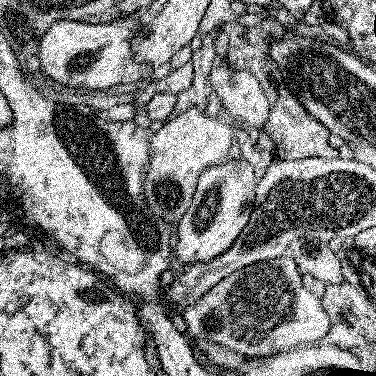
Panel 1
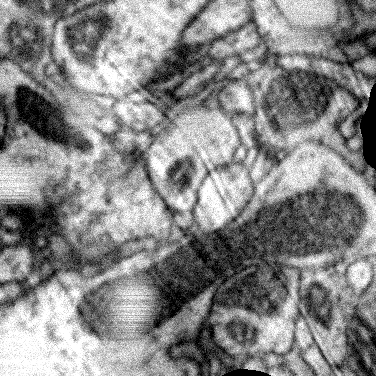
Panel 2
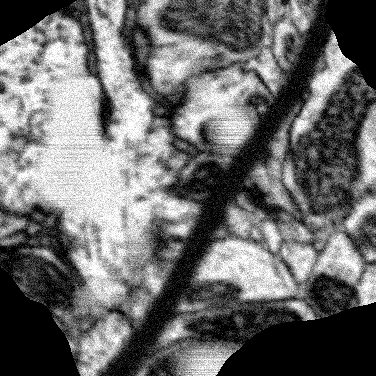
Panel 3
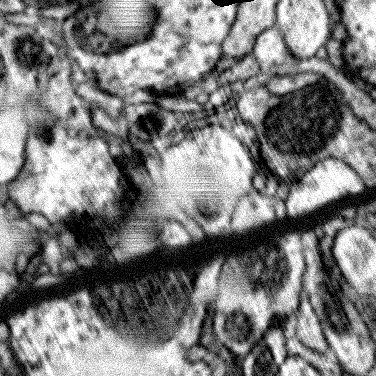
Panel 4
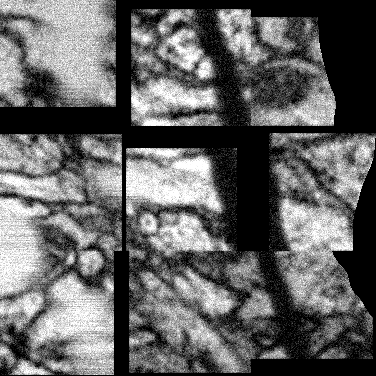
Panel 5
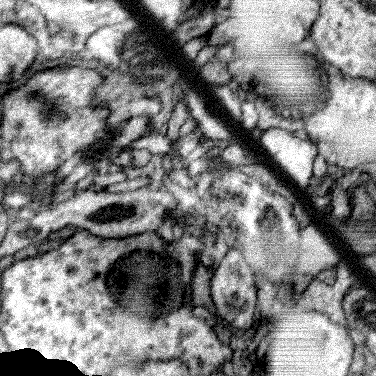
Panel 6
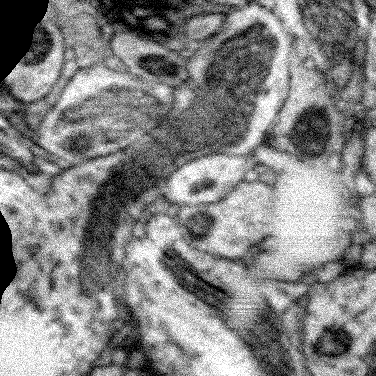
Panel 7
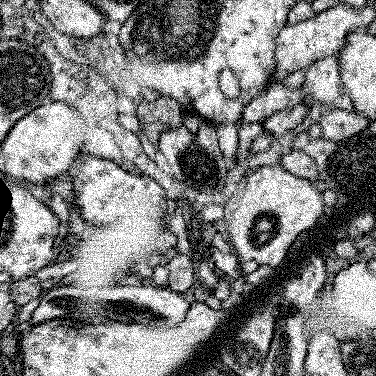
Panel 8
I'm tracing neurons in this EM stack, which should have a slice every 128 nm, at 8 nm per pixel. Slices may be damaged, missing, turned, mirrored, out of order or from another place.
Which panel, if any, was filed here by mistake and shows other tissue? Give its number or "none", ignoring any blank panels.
5

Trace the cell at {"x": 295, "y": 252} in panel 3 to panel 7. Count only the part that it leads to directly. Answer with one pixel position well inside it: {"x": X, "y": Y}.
{"x": 375, "y": 215}

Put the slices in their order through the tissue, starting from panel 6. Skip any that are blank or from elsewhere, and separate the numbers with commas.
6, 8, 4, 2, 7, 1, 3

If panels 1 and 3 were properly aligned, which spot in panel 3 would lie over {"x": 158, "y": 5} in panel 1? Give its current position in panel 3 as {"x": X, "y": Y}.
{"x": 246, "y": 300}

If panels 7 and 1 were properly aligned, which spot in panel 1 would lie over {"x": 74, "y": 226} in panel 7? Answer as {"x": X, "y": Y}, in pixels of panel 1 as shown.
{"x": 133, "y": 326}

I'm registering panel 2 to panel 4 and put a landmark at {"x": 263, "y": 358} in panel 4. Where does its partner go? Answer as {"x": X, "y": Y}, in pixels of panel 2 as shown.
{"x": 258, "y": 360}

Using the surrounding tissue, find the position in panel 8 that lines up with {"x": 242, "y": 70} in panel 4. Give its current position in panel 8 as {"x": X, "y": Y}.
{"x": 283, "y": 100}

